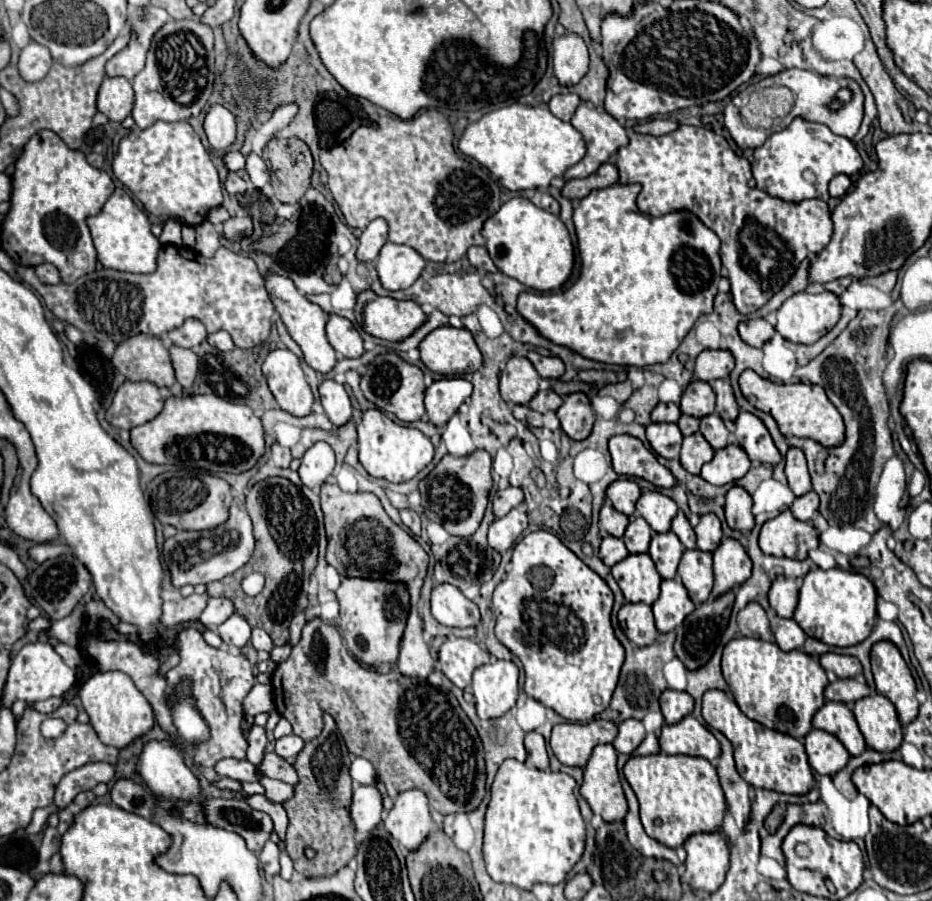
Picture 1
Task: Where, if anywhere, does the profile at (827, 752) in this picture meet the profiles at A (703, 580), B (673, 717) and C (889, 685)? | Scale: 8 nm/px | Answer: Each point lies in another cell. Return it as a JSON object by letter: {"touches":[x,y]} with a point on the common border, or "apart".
{"A":"apart","B":"apart","C":"apart"}

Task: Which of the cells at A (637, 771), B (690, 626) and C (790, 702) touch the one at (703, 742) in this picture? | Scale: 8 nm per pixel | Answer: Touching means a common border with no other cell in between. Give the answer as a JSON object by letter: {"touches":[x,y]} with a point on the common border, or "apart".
{"A":{"touches":[688,755]},"B":"apart","C":"apart"}

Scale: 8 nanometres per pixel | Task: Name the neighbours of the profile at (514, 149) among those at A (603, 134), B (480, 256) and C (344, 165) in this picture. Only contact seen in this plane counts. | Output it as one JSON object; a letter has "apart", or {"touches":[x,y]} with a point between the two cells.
{"A":{"touches":[585,147]},"B":"apart","C":{"touches":[489,172]}}

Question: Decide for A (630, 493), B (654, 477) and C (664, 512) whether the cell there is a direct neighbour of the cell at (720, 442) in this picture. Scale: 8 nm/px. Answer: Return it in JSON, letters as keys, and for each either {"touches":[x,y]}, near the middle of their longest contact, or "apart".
{"A":"apart","B":"apart","C":"apart"}

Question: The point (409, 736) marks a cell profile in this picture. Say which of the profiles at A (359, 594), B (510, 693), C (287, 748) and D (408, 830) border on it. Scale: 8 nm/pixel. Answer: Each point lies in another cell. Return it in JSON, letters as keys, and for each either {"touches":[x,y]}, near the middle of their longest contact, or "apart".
{"A":{"touches":[348,650]},"B":{"touches":[456,699]},"C":{"touches":[299,736]},"D":{"touches":[419,790]}}

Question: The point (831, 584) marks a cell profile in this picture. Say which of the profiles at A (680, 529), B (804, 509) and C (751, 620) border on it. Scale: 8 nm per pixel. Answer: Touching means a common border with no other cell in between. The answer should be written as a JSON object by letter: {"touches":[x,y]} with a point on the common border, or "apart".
{"A":"apart","B":"apart","C":"apart"}

